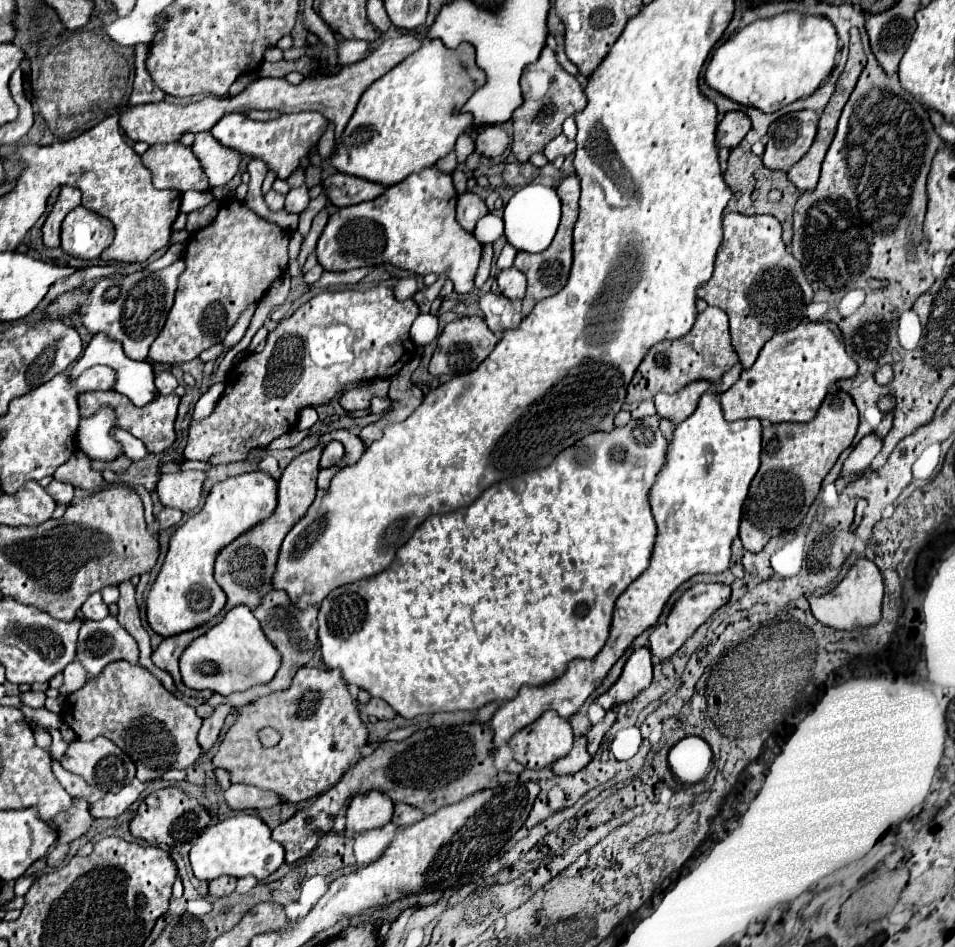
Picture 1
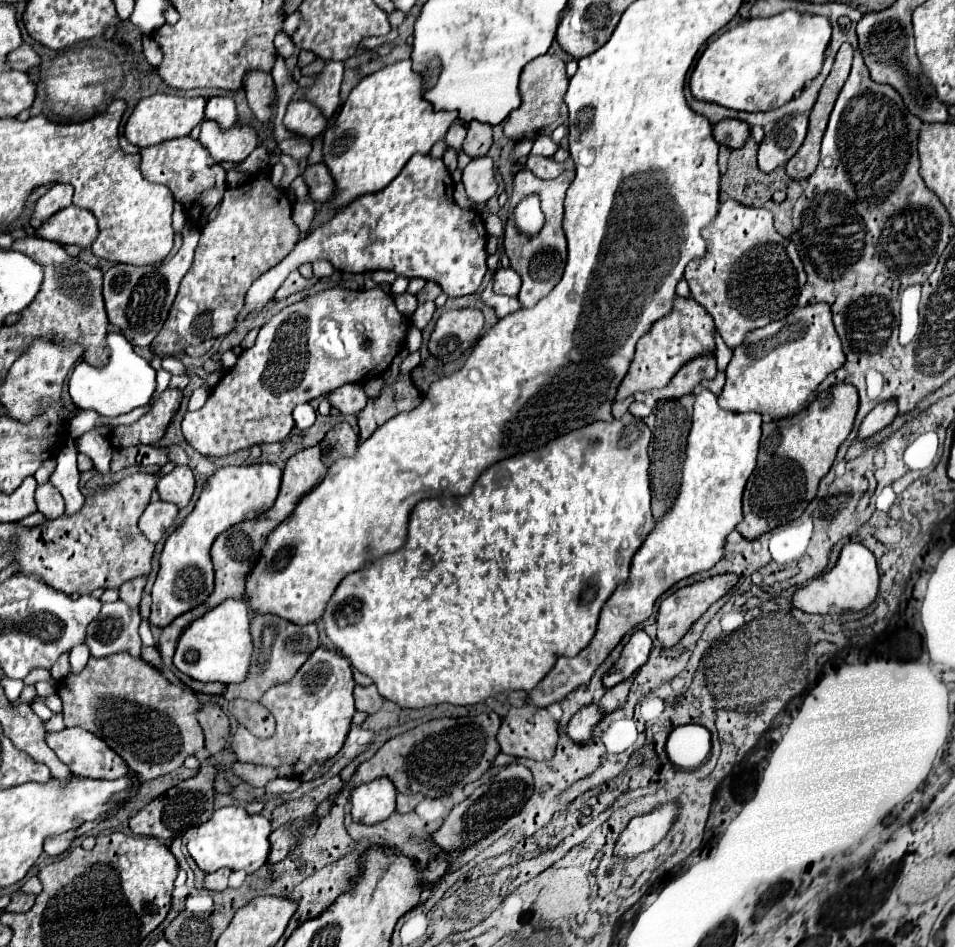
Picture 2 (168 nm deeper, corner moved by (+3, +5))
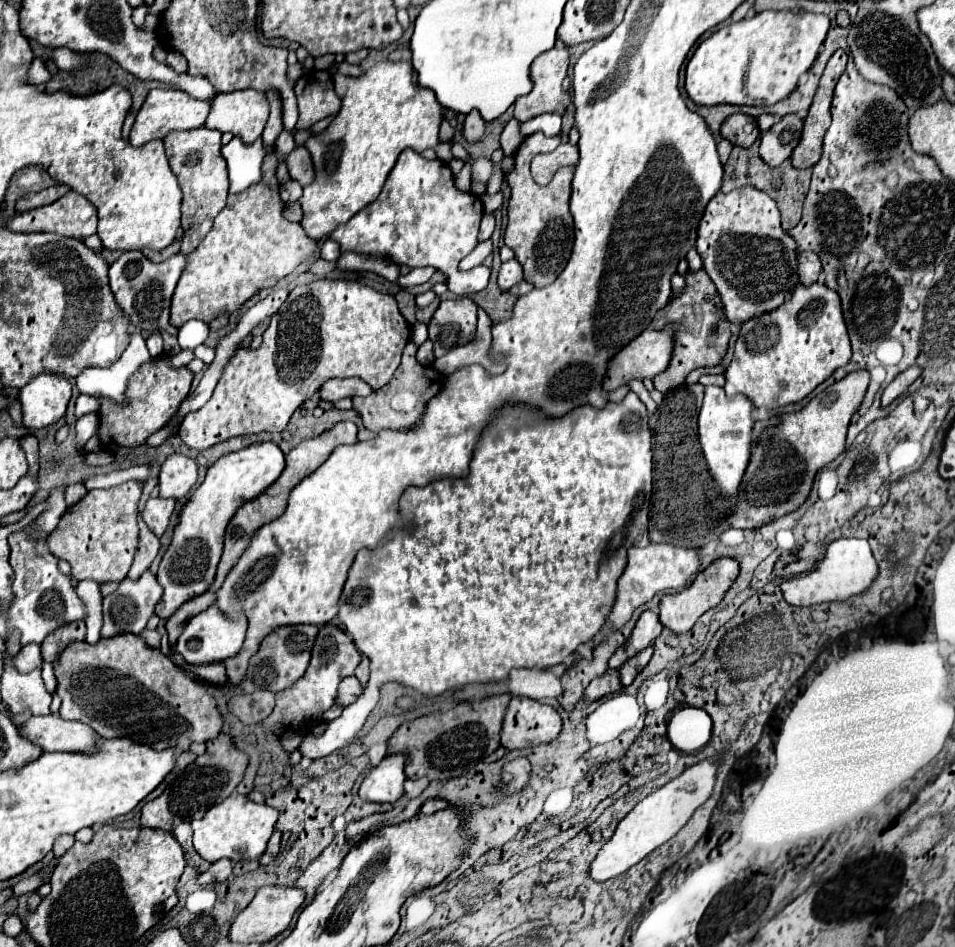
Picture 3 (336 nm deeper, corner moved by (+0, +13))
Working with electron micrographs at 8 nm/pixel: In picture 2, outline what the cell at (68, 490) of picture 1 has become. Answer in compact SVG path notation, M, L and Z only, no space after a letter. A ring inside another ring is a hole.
M52 483L38 485L36 489L36 505L38 511L44 513L48 519L56 519L58 515L64 513L64 499L60 491Z

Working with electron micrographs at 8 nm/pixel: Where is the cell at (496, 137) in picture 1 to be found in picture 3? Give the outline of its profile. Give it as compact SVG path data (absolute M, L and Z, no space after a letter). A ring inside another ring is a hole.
M471 111L463 121L463 137L467 143L477 143L485 137L485 121L479 111Z

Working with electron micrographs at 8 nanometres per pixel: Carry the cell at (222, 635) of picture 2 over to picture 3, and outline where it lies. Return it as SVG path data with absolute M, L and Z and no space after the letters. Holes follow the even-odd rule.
M211 605L207 611L195 615L187 625L185 631L181 633L179 641L177 641L177 653L185 659L185 663L189 665L203 665L203 663L217 663L229 657L235 657L243 645L245 639L245 631L247 631L247 621L245 617L237 617L237 619L229 619L227 615L223 615L217 605Z

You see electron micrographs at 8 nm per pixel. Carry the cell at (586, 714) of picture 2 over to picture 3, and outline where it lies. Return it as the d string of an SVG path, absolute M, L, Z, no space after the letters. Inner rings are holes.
M609 669L605 671L605 675L601 675L599 679L593 679L593 683L589 683L585 697L589 701L597 701L609 693L619 693L623 689L621 685L621 677L619 677L619 669Z

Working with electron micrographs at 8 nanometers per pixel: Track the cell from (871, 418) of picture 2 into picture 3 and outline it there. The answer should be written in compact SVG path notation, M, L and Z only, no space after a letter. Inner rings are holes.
M913 365L913 367L909 367L909 369L905 369L903 373L899 373L887 387L885 387L885 391L883 391L883 397L881 397L881 405L883 407L887 407L889 403L893 403L901 393L905 393L907 391L907 387L921 375L921 367L917 367L917 365Z

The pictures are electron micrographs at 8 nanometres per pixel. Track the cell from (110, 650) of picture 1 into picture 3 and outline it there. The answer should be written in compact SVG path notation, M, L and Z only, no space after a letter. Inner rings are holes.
M149 569L143 571L143 575L139 579L125 577L119 583L119 587L103 599L103 629L101 629L101 635L103 637L113 637L113 635L119 635L119 633L139 635L145 629L149 617L153 615L155 603L159 603L161 595L163 595L163 587L159 585L157 577Z

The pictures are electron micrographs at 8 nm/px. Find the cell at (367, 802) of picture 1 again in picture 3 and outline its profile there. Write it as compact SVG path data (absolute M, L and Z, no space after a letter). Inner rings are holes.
M387 755L367 773L359 797L375 803L393 803L403 795L405 779L405 755Z

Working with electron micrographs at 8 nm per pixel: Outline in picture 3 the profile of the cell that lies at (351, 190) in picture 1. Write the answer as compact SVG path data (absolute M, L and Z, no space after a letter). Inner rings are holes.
M295 147L285 157L285 163L291 173L291 179L299 181L301 185L307 185L313 179L313 163L311 163L311 155L305 147Z

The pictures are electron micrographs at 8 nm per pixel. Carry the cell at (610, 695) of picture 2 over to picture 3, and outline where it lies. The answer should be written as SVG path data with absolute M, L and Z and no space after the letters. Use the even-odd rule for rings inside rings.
M649 645L641 653L637 653L633 659L627 659L623 663L623 667L621 667L621 681L623 681L623 685L631 685L633 683L633 679L637 677L637 673L649 663L651 655L653 655L653 645Z

